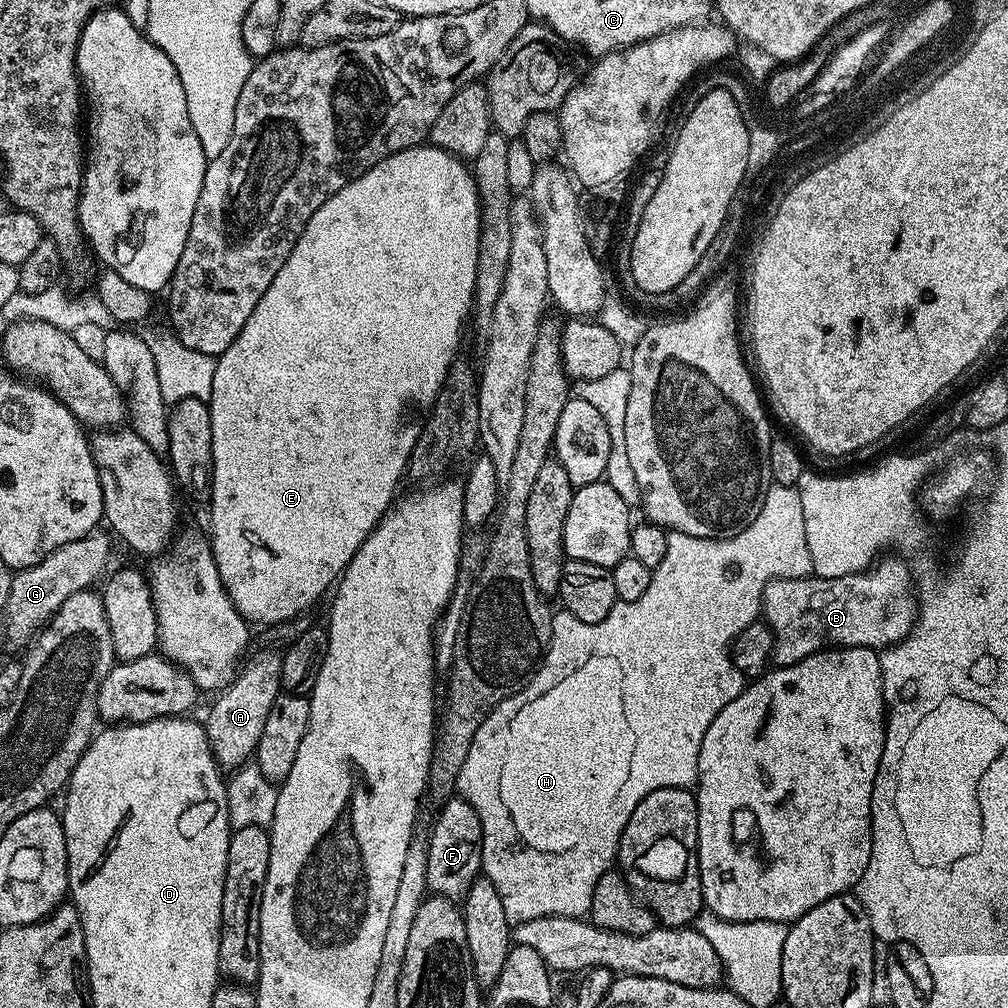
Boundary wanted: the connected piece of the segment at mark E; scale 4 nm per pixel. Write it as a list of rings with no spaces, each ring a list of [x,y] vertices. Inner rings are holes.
[[[421,142],[414,148],[390,154],[370,170],[349,180],[342,190],[314,210],[310,222],[306,222],[306,230],[302,230],[294,250],[290,250],[290,258],[282,262],[282,270],[274,274],[274,282],[270,282],[266,294],[258,298],[254,314],[246,318],[246,326],[242,326],[238,338],[216,357],[214,386],[207,401],[212,410],[212,498],[207,509],[208,524],[212,527],[210,543],[218,574],[232,605],[253,625],[280,624],[307,613],[308,607],[344,575],[344,568],[364,539],[393,507],[396,487],[400,479],[405,479],[408,459],[428,411],[442,390],[450,366],[458,359],[456,351],[460,348],[464,320],[466,324],[474,308],[472,295],[476,289],[476,255],[480,249],[480,214],[476,178],[459,156],[435,148],[431,142]]]

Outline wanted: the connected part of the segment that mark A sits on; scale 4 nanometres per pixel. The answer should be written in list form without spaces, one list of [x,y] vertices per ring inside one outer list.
[[[261,648],[256,654],[257,656],[248,665],[245,663],[231,683],[215,697],[217,700],[208,712],[208,720],[203,721],[212,756],[224,770],[239,768],[255,753],[258,738],[262,738],[262,729],[266,726],[266,717],[269,716],[276,697],[282,692],[281,653],[270,648]]]

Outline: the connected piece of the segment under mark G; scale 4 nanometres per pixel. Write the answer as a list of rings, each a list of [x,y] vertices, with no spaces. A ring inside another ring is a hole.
[[[103,531],[89,532],[74,542],[66,542],[66,546],[58,546],[58,550],[46,554],[42,562],[19,569],[13,575],[10,582],[10,599],[6,601],[5,645],[8,648],[27,649],[33,637],[51,620],[62,602],[70,598],[70,594],[91,589],[95,585],[92,583],[105,575],[104,567],[107,566],[108,555],[112,552],[113,537]]]

